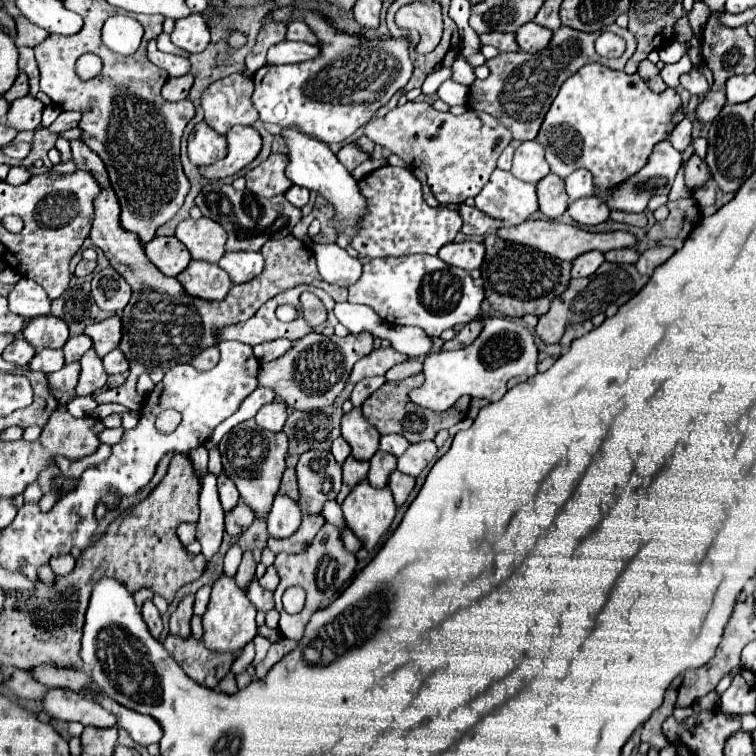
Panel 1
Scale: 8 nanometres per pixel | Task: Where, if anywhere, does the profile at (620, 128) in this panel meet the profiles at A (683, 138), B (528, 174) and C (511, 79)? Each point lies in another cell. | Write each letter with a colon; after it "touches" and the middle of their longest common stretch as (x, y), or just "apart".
A: touches (672, 131)
B: touches (544, 154)
C: touches (556, 95)

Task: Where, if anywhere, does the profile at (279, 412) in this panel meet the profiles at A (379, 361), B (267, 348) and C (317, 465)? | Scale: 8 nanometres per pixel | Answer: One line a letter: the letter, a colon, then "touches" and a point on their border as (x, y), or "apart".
A: apart
B: apart
C: apart

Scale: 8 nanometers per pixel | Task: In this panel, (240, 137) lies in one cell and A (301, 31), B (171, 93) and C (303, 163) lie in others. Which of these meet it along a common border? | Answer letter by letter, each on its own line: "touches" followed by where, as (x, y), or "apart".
A: apart
B: apart
C: apart

